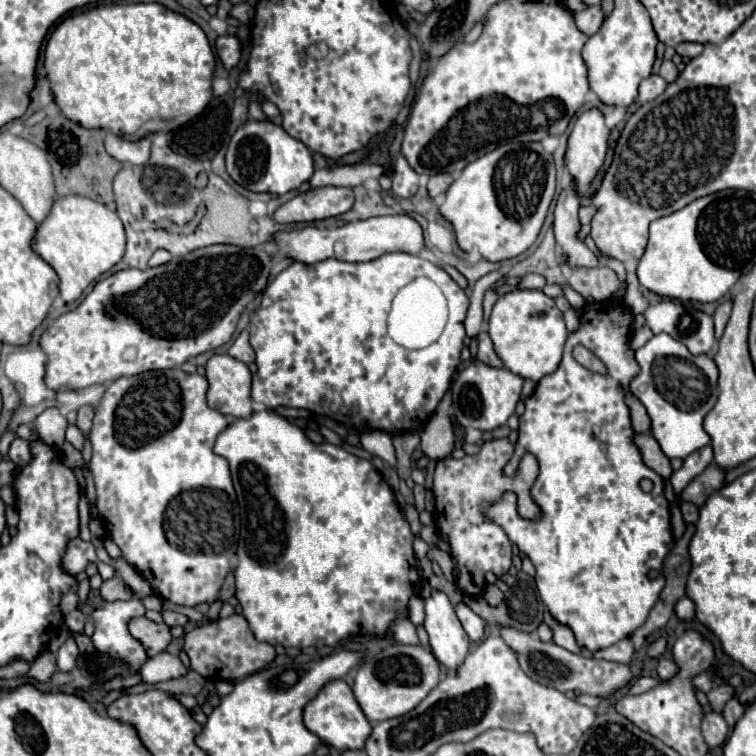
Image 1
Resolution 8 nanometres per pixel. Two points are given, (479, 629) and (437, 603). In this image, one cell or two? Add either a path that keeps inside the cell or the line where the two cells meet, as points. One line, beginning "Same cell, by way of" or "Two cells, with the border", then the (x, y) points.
Two cells, with the border (454, 606), (459, 621), (463, 624), (469, 639), (473, 643)

